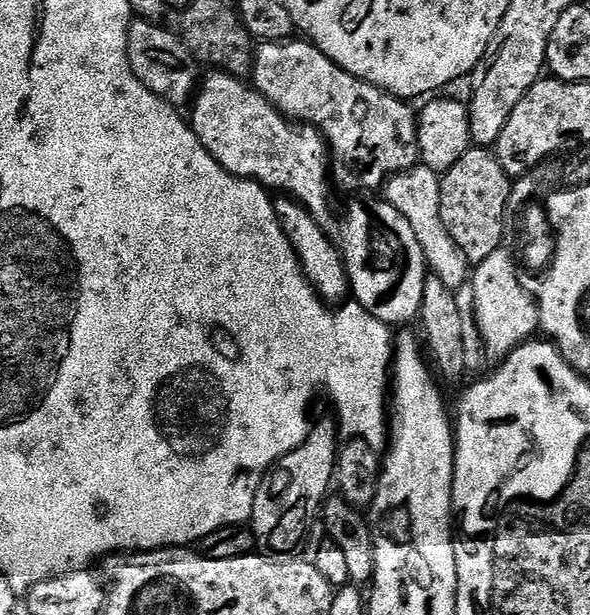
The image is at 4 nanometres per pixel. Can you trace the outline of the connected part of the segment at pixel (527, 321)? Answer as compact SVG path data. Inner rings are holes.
M500 246L484 255L480 259L481 265L474 267L469 281L475 293L476 324L484 341L488 363L493 366L509 358L514 348L534 337L540 327L539 307L528 289L523 288L517 276L519 268L515 256L513 258L506 248Z

